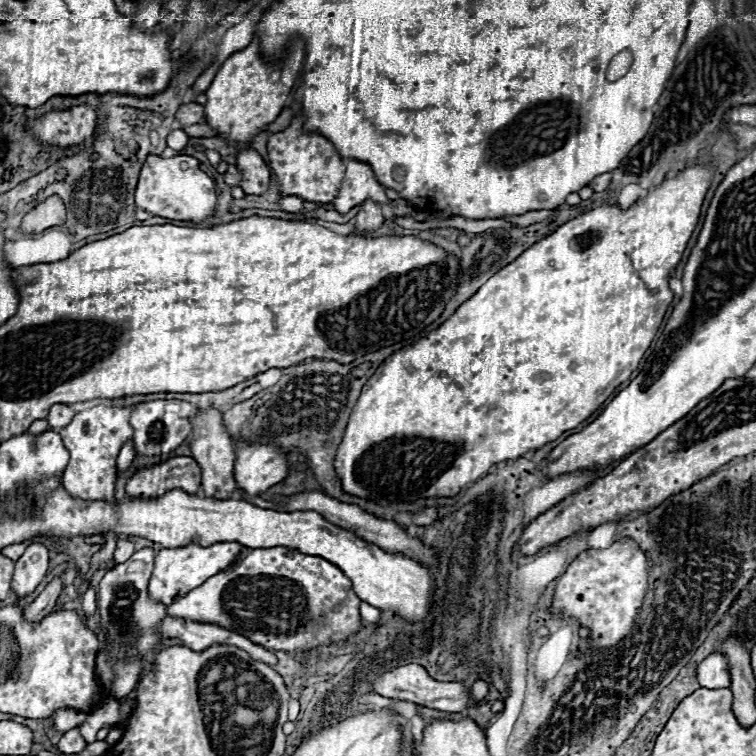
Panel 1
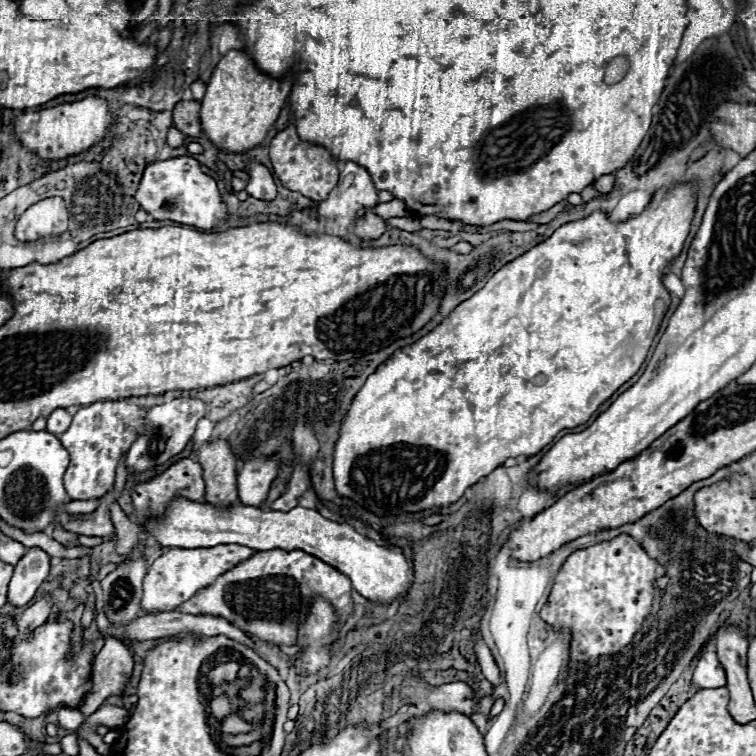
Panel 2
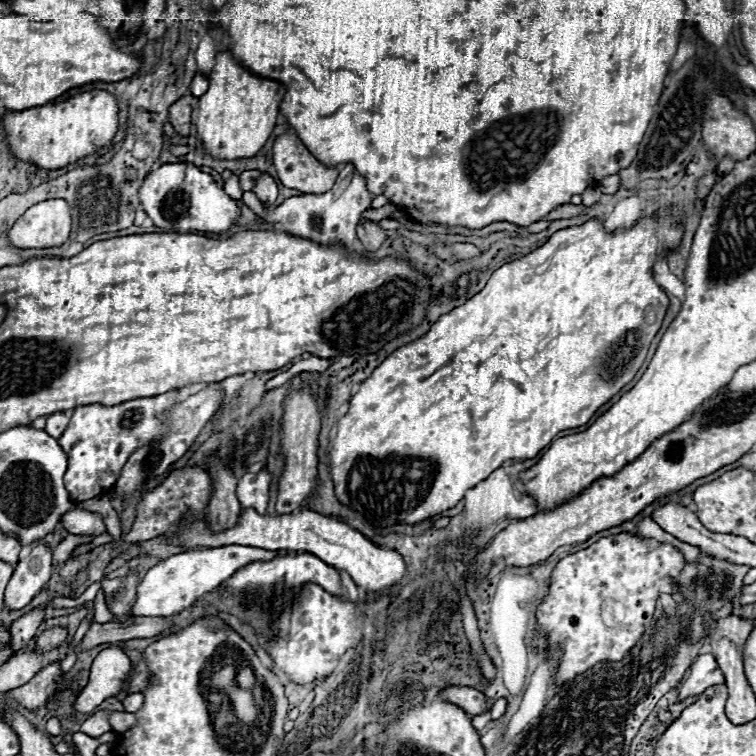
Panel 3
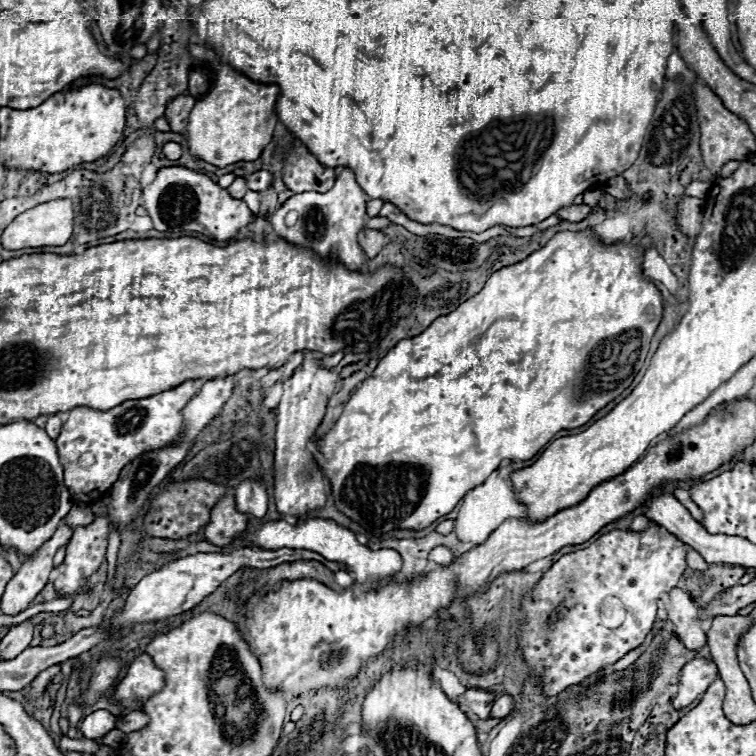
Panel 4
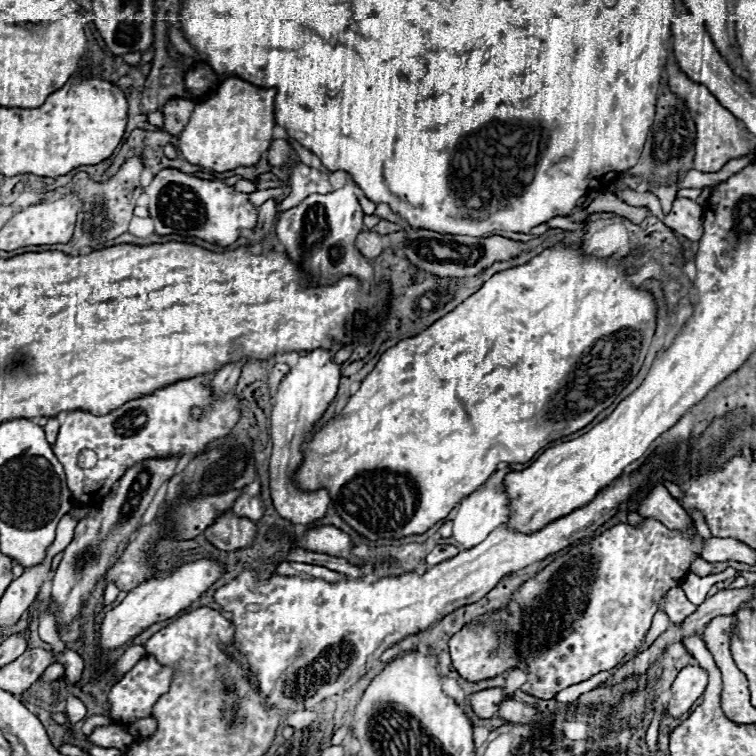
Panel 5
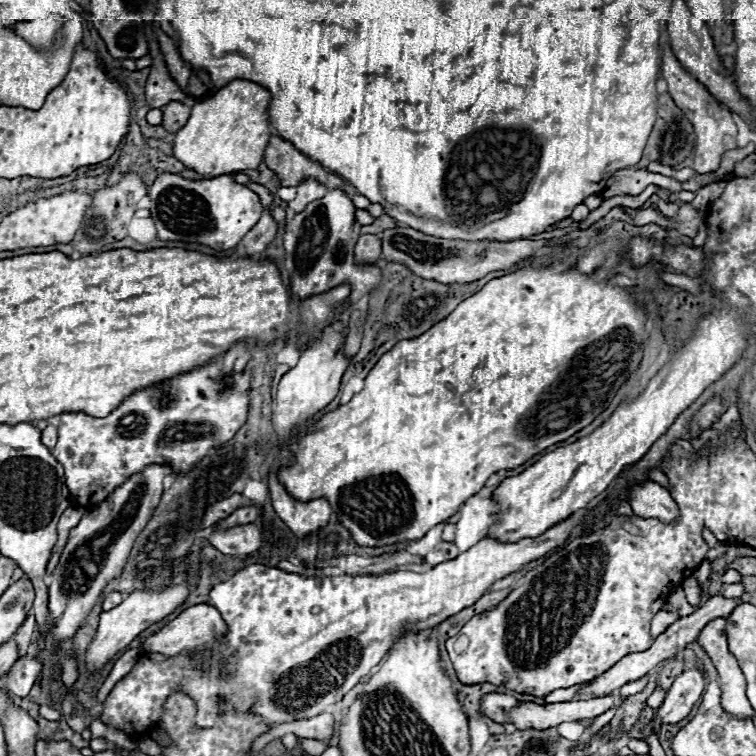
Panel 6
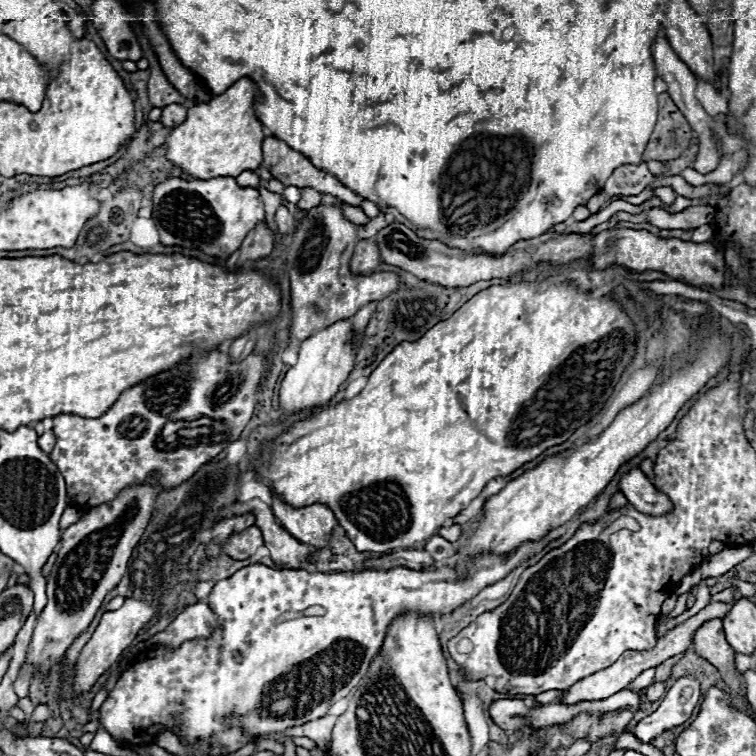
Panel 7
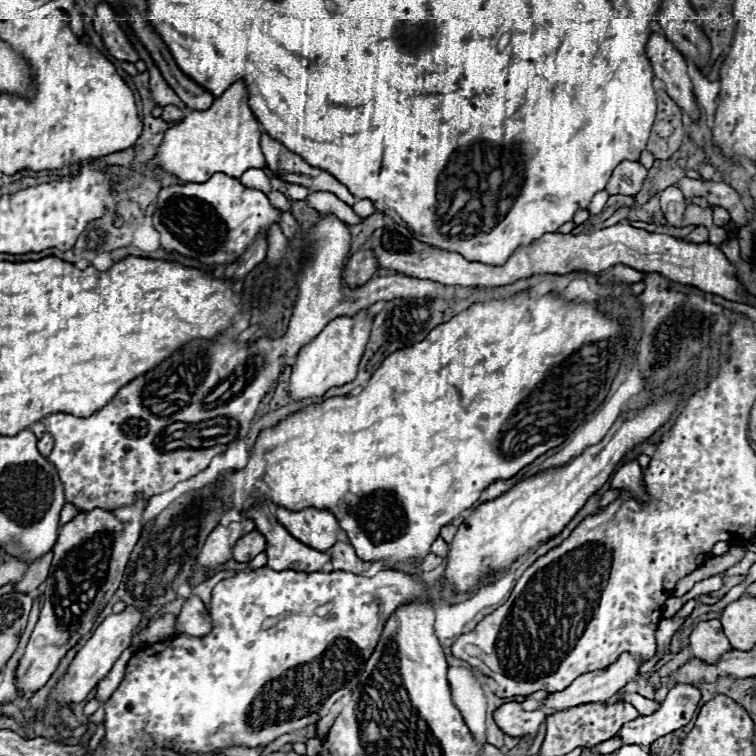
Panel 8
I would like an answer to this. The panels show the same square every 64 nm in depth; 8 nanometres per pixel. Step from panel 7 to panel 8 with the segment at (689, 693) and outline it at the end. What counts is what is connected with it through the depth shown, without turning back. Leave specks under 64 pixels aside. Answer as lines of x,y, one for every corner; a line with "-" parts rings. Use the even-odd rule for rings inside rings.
674,686
662,702
660,710
650,716
640,716
632,722
626,722
616,738
620,738
624,746
650,746
656,738
686,726
692,720
700,698
702,692
694,686

